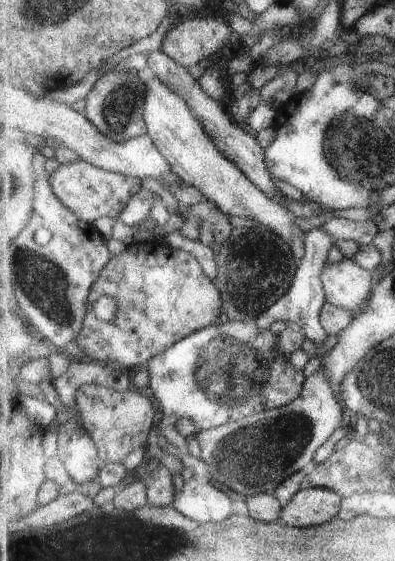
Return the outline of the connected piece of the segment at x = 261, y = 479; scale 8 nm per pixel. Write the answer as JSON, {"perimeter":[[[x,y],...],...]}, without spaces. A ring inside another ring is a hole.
{"perimeter":[[[318,372],[308,376],[302,393],[290,405],[281,408],[271,408],[270,411],[249,415],[244,419],[228,422],[215,428],[210,428],[194,434],[200,445],[200,459],[209,465],[209,477],[211,481],[218,481],[227,485],[230,489],[239,493],[243,498],[250,495],[272,492],[287,477],[300,471],[314,459],[314,453],[320,445],[328,441],[328,437],[340,427],[344,409],[327,377]]]}

